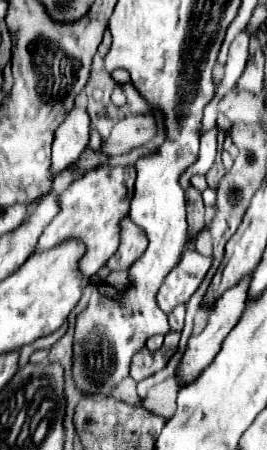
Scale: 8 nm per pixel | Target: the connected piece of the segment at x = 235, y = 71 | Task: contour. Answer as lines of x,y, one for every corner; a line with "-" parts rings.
241,32
241,34
231,42
231,46
229,46
229,60
227,60
227,66
225,66
225,76
223,76
223,80
221,80
219,86
217,86
214,98
209,102
209,106
207,106
207,112
211,110
213,116
215,116
215,112
217,112
218,117
217,105
219,101
237,84
239,76
241,76
243,70
245,70
247,56
249,56
249,54
247,54
247,46
249,46
249,34
247,34
247,32

